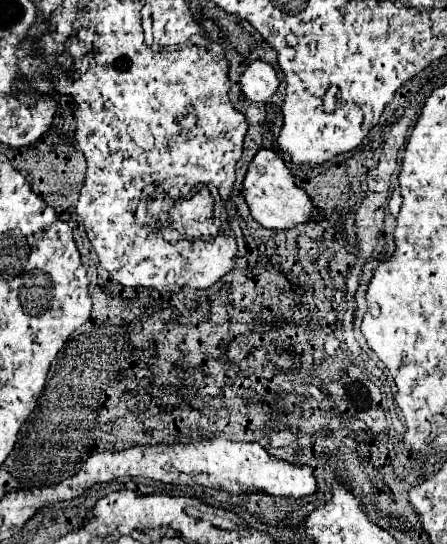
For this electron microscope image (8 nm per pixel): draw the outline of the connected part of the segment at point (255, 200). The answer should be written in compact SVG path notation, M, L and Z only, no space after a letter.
M260 150L254 156L244 178L244 198L250 206L254 220L258 220L264 228L270 230L290 230L294 226L306 222L320 222L324 218L324 214L312 204L310 196L296 186L294 176L290 168L284 164L284 160L272 150Z

